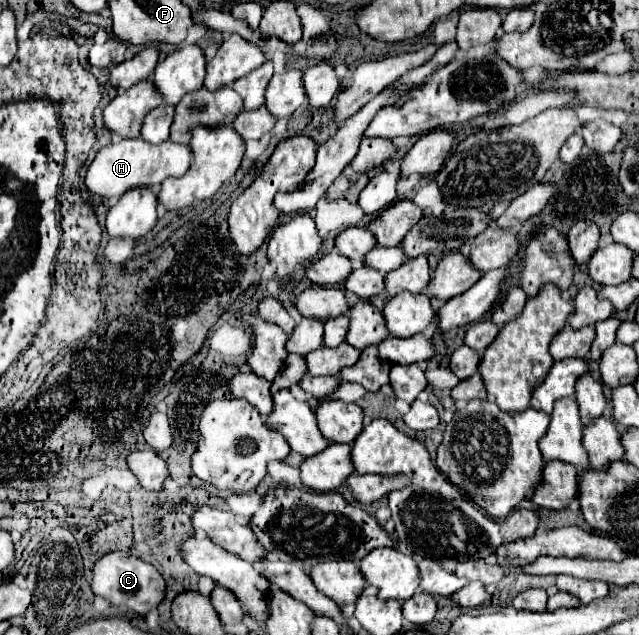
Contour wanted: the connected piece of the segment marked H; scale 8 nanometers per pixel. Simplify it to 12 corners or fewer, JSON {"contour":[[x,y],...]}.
{"contour":[[124,138],[86,172],[92,196],[120,198],[180,178],[192,152]]}

